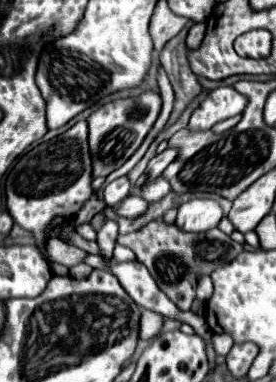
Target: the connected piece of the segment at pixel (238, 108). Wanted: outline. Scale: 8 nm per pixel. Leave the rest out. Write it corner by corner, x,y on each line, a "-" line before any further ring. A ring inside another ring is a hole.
221,86
212,90
200,103
200,107
192,113
188,129
204,131
210,129
214,123
224,121
242,113
246,107
246,97
238,93
231,86

